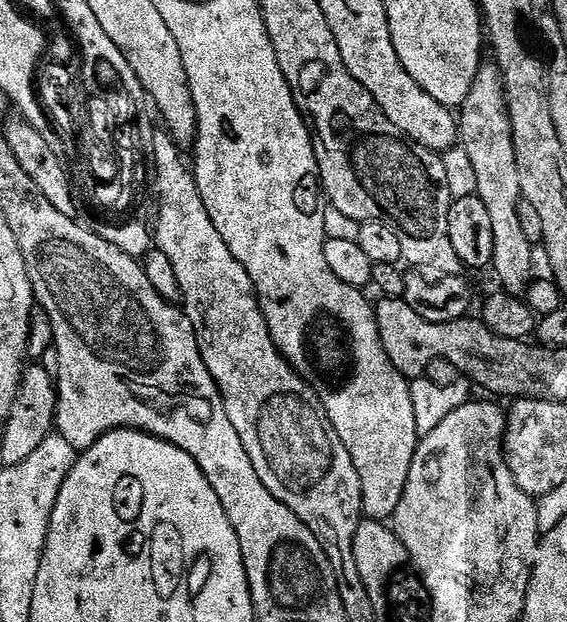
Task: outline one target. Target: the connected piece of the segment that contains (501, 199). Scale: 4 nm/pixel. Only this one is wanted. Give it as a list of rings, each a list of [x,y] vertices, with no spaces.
[[[493,61],[483,62],[479,67],[476,77],[472,81],[472,89],[468,89],[468,97],[460,108],[460,146],[467,151],[468,158],[472,161],[473,168],[476,169],[478,182],[476,196],[486,205],[492,222],[492,231],[494,232],[492,270],[494,269],[503,285],[501,288],[507,294],[523,296],[534,277],[532,273],[534,271],[533,251],[535,250],[534,244],[526,237],[520,222],[520,215],[518,215],[519,203],[523,200],[520,189],[520,169],[516,165],[516,145],[512,135],[512,121],[506,104],[502,70]]]

